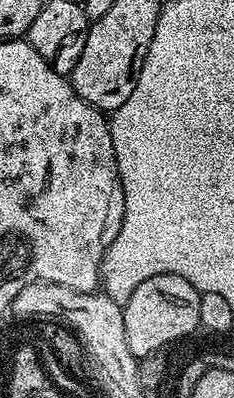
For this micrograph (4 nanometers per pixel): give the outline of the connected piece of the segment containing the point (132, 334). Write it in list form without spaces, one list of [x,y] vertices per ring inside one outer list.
[[[156,274],[152,278],[144,278],[144,282],[132,290],[128,302],[122,305],[124,336],[132,354],[137,356],[150,352],[152,346],[167,344],[168,338],[182,342],[185,336],[199,331],[201,297],[202,293],[196,291],[192,282],[176,274]]]

